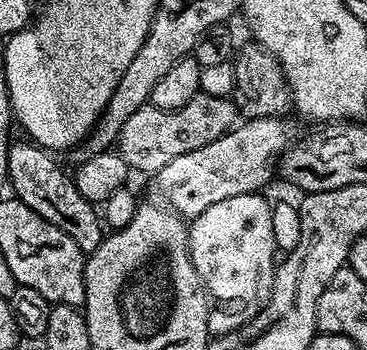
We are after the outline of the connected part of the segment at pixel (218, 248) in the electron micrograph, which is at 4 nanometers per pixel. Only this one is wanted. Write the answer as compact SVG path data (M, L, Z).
M243 193L241 196L228 197L203 213L195 216L188 224L189 256L199 273L210 300L226 303L229 308L212 316L211 323L218 332L236 331L245 323L250 323L259 312L264 311L266 296L263 292L272 284L275 270L275 258L278 254L275 245L275 233L271 233L271 213L273 208L264 194Z

